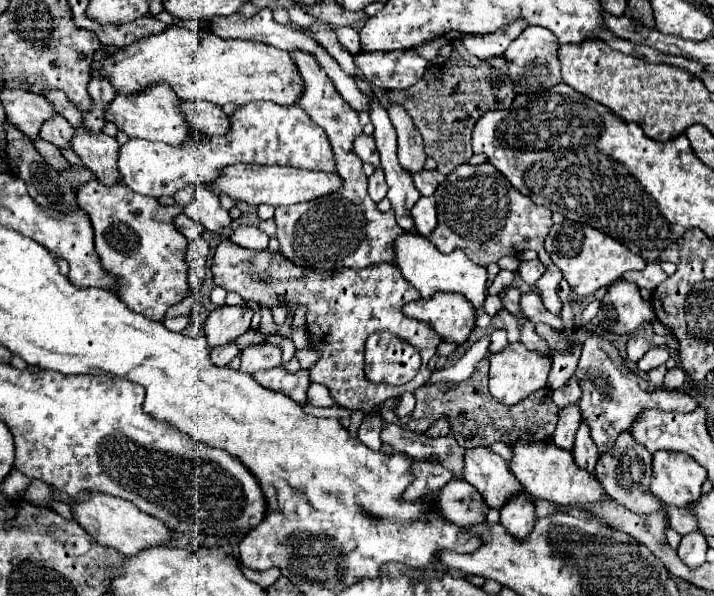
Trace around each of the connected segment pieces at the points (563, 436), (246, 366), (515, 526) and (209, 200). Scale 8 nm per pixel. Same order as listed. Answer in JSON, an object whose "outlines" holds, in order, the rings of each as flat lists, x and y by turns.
{"outlines":[[[576,404,574,406,566,406,564,410,560,410,560,418,558,418,556,430,552,434,554,444,560,446,560,448,572,450,574,448,574,434,578,430,580,420,582,420,582,416,580,416,580,408]],[[252,344,250,348,244,348,240,358,242,358,240,372,254,374,258,370,280,366,282,350,276,344]],[[516,494,500,510,500,524,516,538,526,538,534,526,534,516,534,502,526,494]],[[214,192,196,194,194,202,190,202,184,208,184,214,190,216,192,220,200,222,210,232,218,232,218,230,230,226,230,222,232,222,232,218,220,206,220,200,218,200,218,196,214,196]]]}

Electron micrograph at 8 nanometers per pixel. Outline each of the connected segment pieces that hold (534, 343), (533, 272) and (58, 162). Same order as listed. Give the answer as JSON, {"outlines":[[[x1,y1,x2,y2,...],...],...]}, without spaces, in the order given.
{"outlines":[[[526,322,522,326,522,340,520,340,526,348,534,350,534,352,542,352,544,356,550,356,550,348,548,348,548,342,544,338,538,336,538,332,534,330,534,324,532,322]],[[536,258,536,260,524,260,524,262,520,262,520,268,518,268,518,274,520,274,520,278,526,282,526,284,530,284,530,286,534,286,534,282,544,274,544,264]],[[36,138,36,140,34,140,34,146,36,146,36,150,38,150,38,152,52,164,52,168,58,168,58,170,66,168,64,158,62,158,60,150,58,150,54,144,50,144,50,142,42,140,42,138]]]}

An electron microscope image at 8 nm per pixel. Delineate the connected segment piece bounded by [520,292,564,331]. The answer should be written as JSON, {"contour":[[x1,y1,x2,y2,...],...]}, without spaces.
{"contour":[[524,292,520,298,520,310,533,323,546,323,555,331,564,328,562,321,555,315,552,315,540,300,536,292]]}

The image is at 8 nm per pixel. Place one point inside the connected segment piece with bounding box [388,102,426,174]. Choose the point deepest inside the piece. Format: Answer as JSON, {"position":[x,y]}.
{"position":[411,154]}

